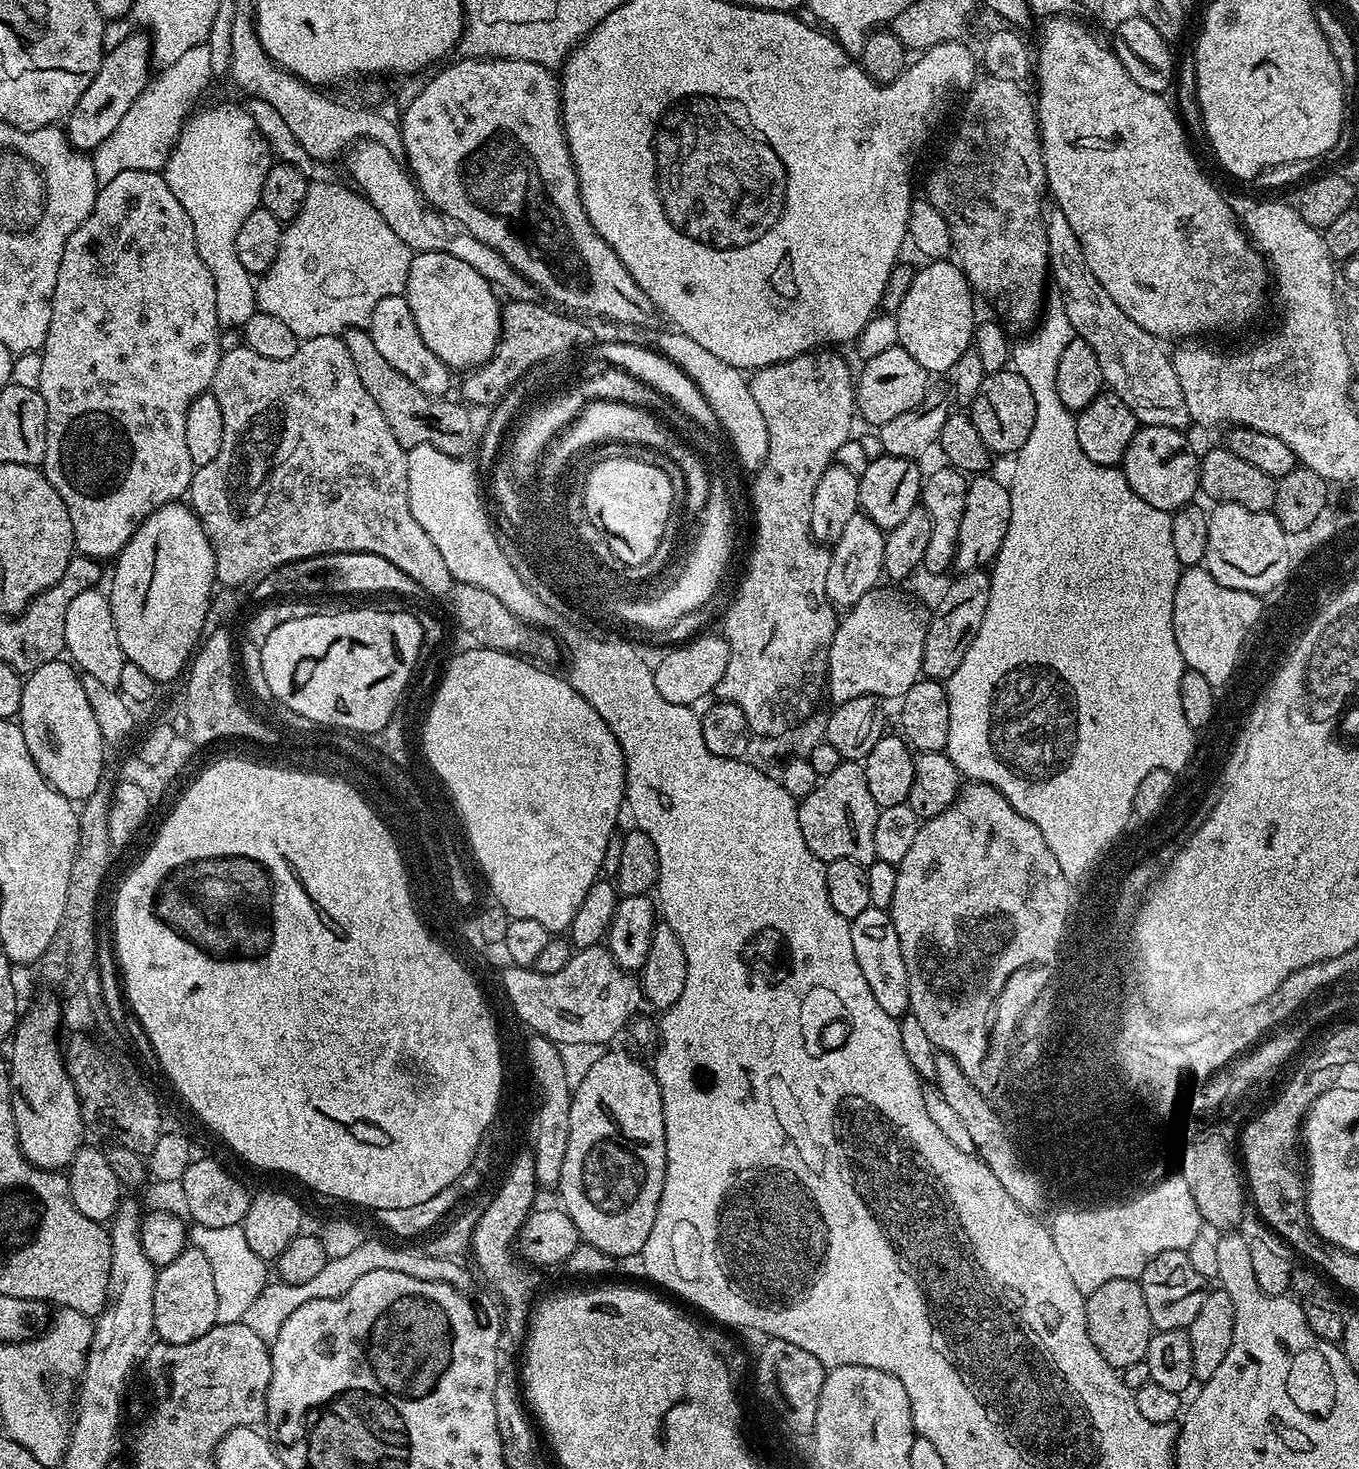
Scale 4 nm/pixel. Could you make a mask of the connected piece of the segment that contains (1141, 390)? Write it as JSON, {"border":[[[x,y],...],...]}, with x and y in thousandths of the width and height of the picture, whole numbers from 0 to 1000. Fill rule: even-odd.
{"border":[[[770,135],[765,142],[767,155],[770,157],[771,179],[773,189],[777,189],[777,197],[782,203],[782,210],[784,211],[784,216],[790,222],[794,231],[803,236],[808,243],[808,248],[811,251],[811,256],[816,266],[820,268],[826,274],[829,274],[834,282],[838,289],[852,289],[859,291],[871,293],[876,289],[876,283],[873,277],[873,271],[870,270],[870,263],[868,262],[867,255],[864,253],[862,242],[853,229],[845,227],[836,219],[832,219],[823,207],[817,203],[817,200],[812,197],[810,193],[805,189],[802,181],[799,179],[799,174],[796,171],[796,166],[793,165],[793,161],[787,155],[784,146],[779,140],[777,136]]]}

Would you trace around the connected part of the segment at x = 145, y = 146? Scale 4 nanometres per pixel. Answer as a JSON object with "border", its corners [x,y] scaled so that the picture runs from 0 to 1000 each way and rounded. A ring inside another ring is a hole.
{"border":[[[152,29],[137,34],[131,42],[120,44],[117,48],[110,54],[104,64],[99,67],[99,72],[93,75],[84,91],[81,91],[81,94],[78,94],[78,97],[75,97],[67,104],[71,126],[81,124],[90,118],[90,116],[118,117],[135,88],[136,82],[142,78],[145,73],[144,67],[152,61],[153,57],[157,54]]]}

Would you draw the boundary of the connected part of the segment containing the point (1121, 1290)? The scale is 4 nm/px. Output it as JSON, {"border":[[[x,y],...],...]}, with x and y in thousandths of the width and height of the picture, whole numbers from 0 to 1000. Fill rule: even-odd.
{"border":[[[825,870],[824,872],[810,877],[804,883],[803,887],[798,885],[798,894],[804,916],[808,916],[808,922],[811,922],[811,924],[814,924],[818,931],[826,933],[829,930],[834,930],[834,927],[842,924],[849,905],[838,871]]]}

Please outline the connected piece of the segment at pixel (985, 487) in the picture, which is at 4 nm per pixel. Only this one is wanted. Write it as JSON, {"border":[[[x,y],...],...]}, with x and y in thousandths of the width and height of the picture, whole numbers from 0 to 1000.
{"border":[[[730,323],[716,323],[712,327],[711,347],[708,347],[708,358],[705,358],[703,389],[717,389],[729,385],[737,372],[737,366],[740,366],[740,358],[743,358],[742,329],[732,327]]]}

